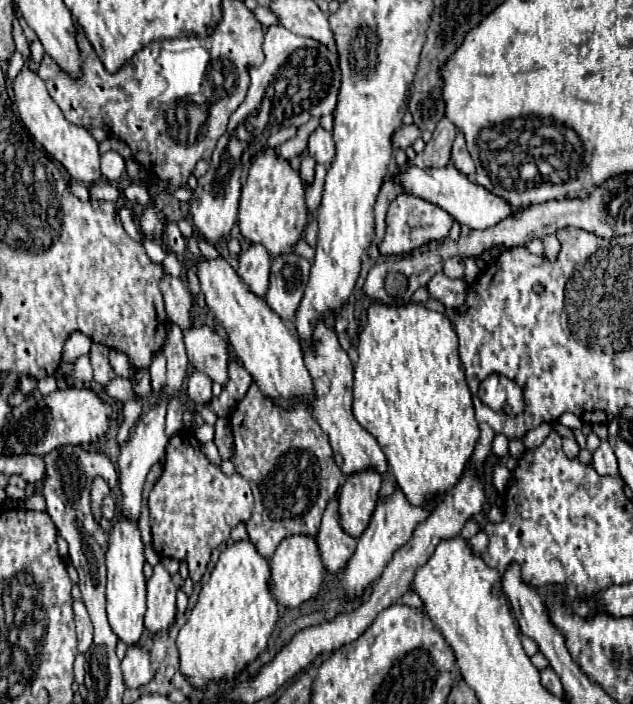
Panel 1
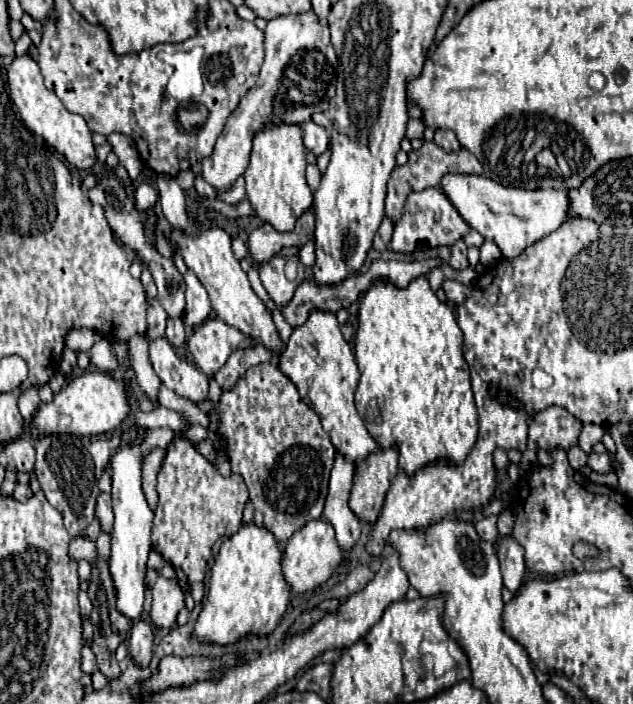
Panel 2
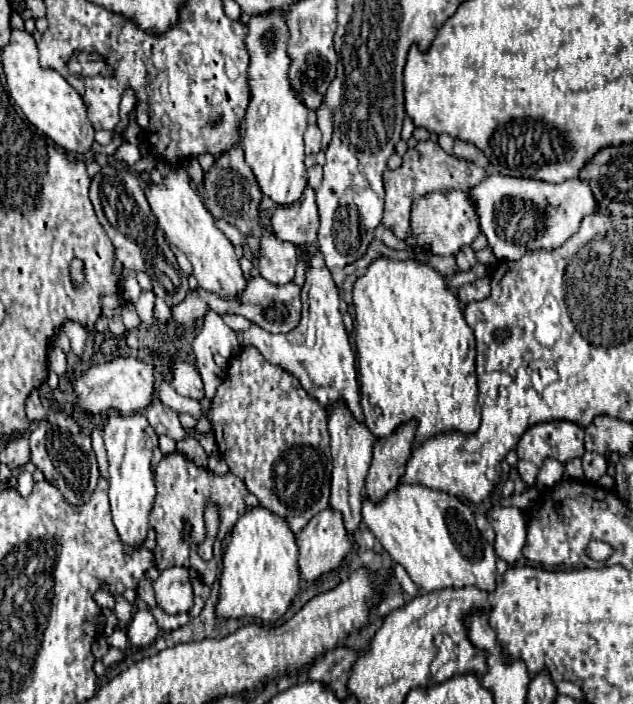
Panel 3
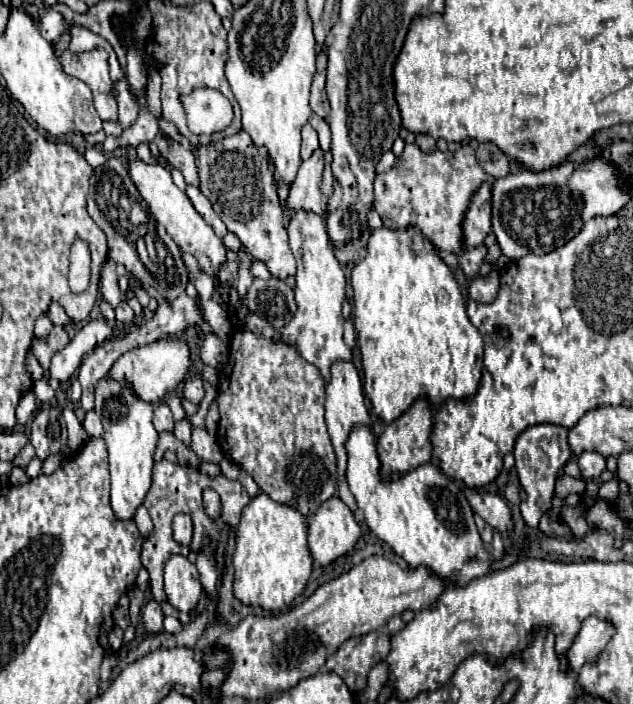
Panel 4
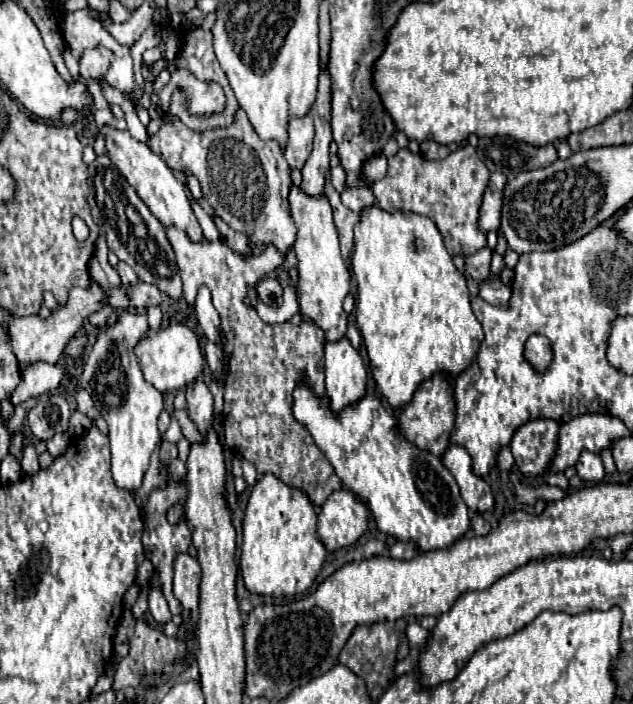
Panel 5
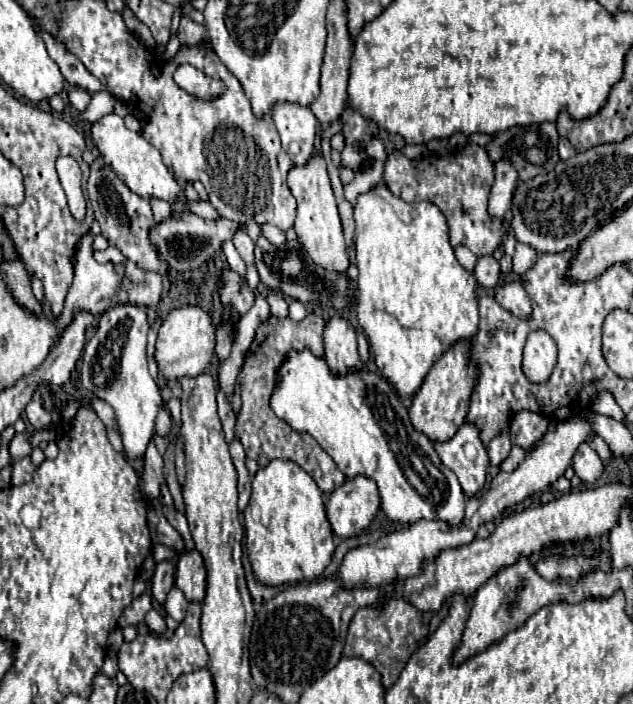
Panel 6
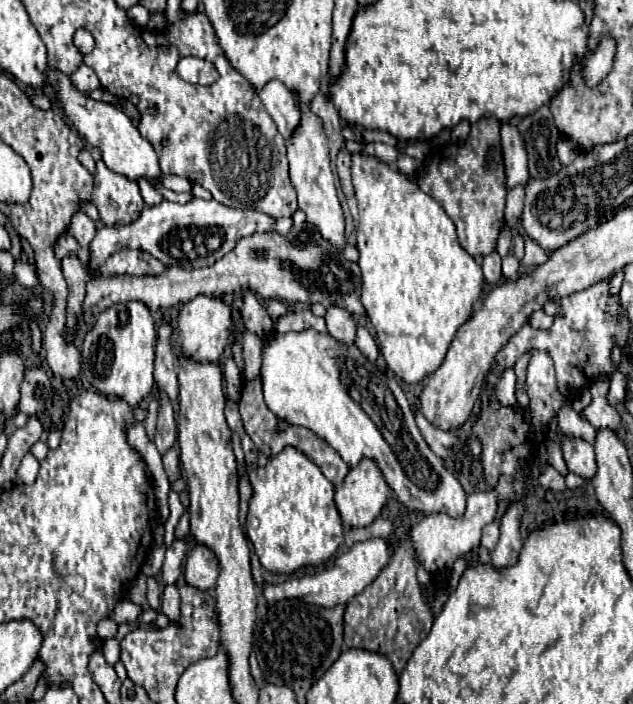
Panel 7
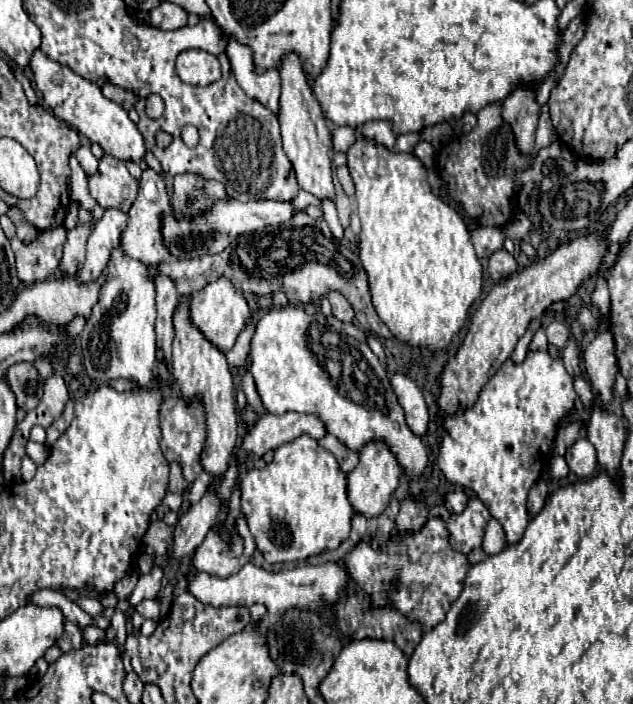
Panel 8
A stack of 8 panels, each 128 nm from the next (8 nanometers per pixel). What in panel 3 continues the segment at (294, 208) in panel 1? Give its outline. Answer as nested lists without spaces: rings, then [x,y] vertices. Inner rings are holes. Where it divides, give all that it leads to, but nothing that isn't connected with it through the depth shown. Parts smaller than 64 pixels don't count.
[[[270,12],[266,16],[254,16],[248,22],[248,54],[250,54],[250,104],[244,116],[244,132],[242,132],[242,148],[244,148],[244,158],[250,170],[254,172],[260,192],[270,198],[276,206],[292,206],[298,202],[304,194],[306,188],[306,164],[304,164],[304,130],[306,130],[306,118],[308,118],[308,108],[300,104],[296,94],[290,88],[288,82],[288,56],[284,52],[288,32],[284,28],[284,12]]]

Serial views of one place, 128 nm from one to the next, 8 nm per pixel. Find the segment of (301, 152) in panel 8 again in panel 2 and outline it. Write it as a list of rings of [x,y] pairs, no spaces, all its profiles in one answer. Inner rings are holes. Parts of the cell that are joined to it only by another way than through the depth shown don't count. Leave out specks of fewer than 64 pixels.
[[[312,312],[306,324],[294,328],[278,366],[294,382],[302,400],[320,416],[324,432],[330,436],[338,454],[356,464],[380,450],[354,408],[354,390],[360,374],[354,354],[340,334],[336,314]],[[220,318],[206,320],[188,340],[188,350],[196,366],[210,378],[216,376],[234,350],[248,346],[252,346],[252,340],[240,336],[236,328],[224,324]]]

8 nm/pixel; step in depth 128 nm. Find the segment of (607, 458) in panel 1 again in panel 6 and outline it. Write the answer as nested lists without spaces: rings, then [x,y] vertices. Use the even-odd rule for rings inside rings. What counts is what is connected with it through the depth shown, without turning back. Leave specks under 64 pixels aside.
[[[582,444],[578,448],[576,456],[572,458],[572,468],[574,468],[576,476],[586,484],[594,484],[604,472],[604,464],[602,464],[600,456],[588,444]]]

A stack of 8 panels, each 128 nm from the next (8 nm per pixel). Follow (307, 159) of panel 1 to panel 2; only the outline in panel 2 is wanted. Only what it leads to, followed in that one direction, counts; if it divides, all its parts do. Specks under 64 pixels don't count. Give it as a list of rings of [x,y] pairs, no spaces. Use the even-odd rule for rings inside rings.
[[[308,164],[308,166],[306,166],[306,182],[308,182],[310,190],[316,192],[318,184],[320,184],[320,172],[318,172],[316,164]]]

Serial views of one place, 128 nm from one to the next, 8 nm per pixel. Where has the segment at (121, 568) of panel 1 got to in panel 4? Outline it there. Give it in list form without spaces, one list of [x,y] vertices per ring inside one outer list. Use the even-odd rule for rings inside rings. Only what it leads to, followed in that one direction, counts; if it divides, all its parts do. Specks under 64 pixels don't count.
[[[100,380],[96,388],[96,408],[102,416],[104,424],[104,440],[110,454],[110,476],[112,476],[112,490],[110,490],[110,502],[112,510],[118,520],[128,522],[134,518],[138,506],[144,504],[146,494],[152,486],[152,456],[158,442],[158,432],[152,426],[152,416],[148,410],[136,408],[128,414],[128,402],[142,402],[132,396],[128,388],[122,388],[120,384],[108,380]]]

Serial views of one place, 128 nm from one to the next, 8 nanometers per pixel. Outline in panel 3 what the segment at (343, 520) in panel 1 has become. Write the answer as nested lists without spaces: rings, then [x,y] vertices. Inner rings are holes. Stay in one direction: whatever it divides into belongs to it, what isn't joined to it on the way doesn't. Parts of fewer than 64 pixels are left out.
[[[408,422],[392,432],[388,438],[376,440],[364,486],[366,498],[372,504],[382,502],[384,496],[398,486],[398,480],[404,474],[404,464],[412,454],[414,432],[416,422]]]

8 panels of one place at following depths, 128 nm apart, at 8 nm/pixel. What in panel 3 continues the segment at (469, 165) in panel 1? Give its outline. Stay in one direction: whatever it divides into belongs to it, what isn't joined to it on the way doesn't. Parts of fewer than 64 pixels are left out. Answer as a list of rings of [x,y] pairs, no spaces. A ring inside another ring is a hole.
[[[432,140],[418,142],[416,148],[410,148],[404,154],[404,162],[402,162],[400,168],[384,172],[386,206],[384,206],[384,220],[382,220],[382,224],[388,230],[392,230],[398,238],[404,238],[404,236],[408,236],[410,206],[412,206],[414,198],[418,198],[422,194],[428,194],[432,190],[462,190],[462,188],[472,188],[484,176],[486,176],[484,168],[480,168],[480,166],[476,166],[472,162],[458,160],[458,158],[446,154],[436,142],[432,142]]]

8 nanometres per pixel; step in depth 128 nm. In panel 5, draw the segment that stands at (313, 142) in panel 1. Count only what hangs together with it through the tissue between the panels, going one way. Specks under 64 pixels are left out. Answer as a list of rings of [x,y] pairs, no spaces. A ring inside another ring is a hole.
[[[308,114],[306,118],[292,118],[288,124],[288,144],[284,158],[288,160],[290,168],[302,168],[306,158],[312,152],[312,138],[314,138],[314,124],[312,116]]]

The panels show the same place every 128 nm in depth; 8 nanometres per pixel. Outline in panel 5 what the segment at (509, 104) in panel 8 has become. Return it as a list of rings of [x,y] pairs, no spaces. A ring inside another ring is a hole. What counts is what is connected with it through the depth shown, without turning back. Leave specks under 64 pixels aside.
[[[494,172],[490,176],[490,182],[480,206],[480,220],[478,220],[480,230],[484,234],[490,230],[498,230],[500,226],[500,200],[502,200],[504,184],[506,184],[506,176],[500,176],[500,172]]]

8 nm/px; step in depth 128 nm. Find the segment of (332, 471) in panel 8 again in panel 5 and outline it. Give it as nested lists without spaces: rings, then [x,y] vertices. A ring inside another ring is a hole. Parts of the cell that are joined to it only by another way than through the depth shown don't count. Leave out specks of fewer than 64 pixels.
[[[264,474],[252,488],[248,508],[244,512],[242,520],[242,556],[240,556],[240,572],[244,578],[244,584],[248,592],[260,594],[260,596],[282,596],[290,598],[296,594],[304,594],[312,582],[316,580],[316,574],[322,568],[322,562],[326,558],[326,548],[316,538],[316,512],[310,504],[310,500],[304,496],[304,492],[296,488],[288,488],[284,482],[276,480],[272,474]]]

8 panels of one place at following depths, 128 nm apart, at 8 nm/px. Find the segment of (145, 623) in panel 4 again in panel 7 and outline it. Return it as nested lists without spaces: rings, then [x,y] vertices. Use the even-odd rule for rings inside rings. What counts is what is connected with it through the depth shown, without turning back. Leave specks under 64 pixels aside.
[[[174,540],[170,548],[166,548],[166,558],[162,564],[162,584],[170,586],[178,580],[180,576],[180,568],[182,568],[182,560],[186,556],[186,548],[188,548],[188,540]]]

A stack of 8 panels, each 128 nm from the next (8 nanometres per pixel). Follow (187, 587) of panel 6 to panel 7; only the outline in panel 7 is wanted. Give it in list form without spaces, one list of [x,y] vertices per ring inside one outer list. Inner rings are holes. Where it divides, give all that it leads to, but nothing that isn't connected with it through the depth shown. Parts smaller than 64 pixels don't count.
[[[196,544],[186,556],[184,580],[188,586],[198,590],[214,590],[218,576],[218,564],[212,552],[200,544]]]

